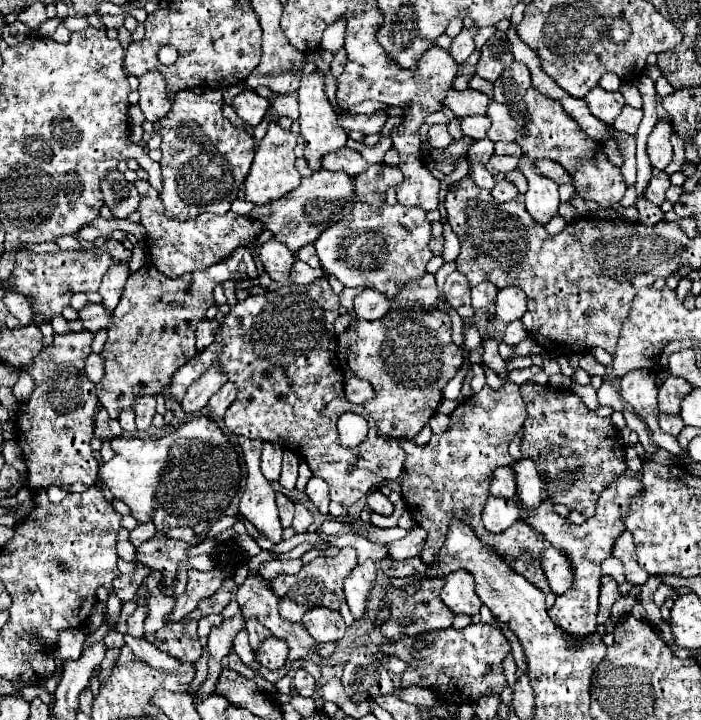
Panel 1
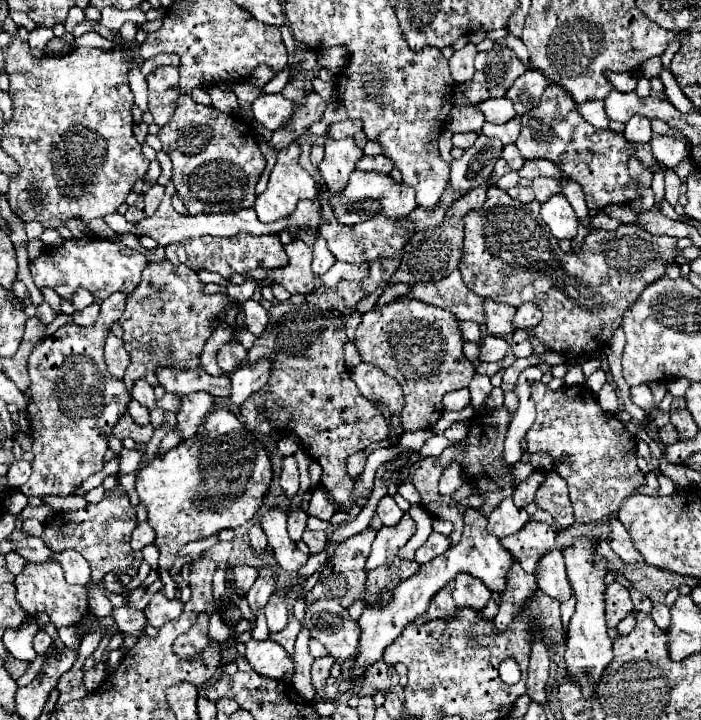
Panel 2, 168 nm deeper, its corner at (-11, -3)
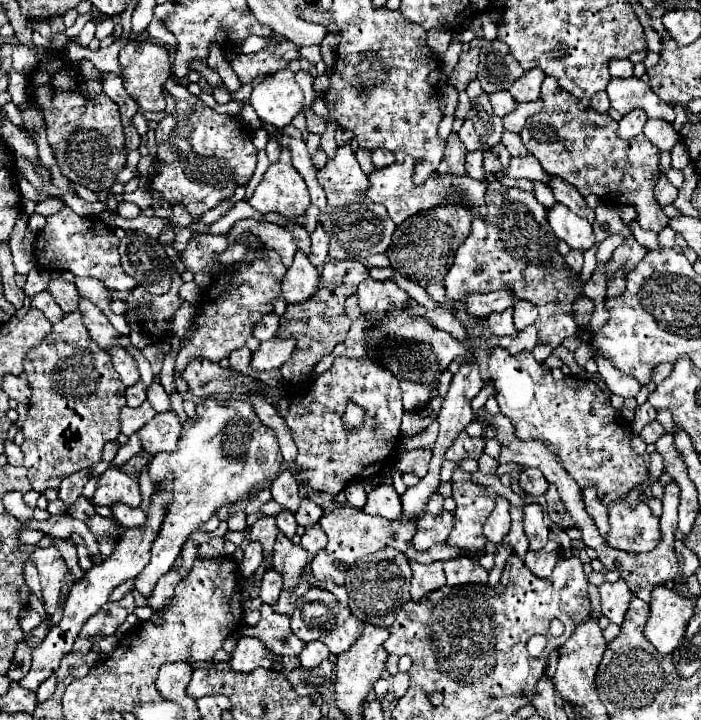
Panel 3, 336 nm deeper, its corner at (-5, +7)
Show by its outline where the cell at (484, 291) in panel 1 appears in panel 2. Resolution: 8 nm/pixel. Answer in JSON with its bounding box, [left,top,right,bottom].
[485,300,515,338]

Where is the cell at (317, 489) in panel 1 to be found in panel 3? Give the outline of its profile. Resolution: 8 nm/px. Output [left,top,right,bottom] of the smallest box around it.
[297,498,323,526]

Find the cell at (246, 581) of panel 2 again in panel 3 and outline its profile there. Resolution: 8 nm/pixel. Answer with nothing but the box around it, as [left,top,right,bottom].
[239,542,261,578]

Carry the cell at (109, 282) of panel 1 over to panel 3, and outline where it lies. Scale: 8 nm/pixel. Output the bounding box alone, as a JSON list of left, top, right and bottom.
[21,312,125,492]

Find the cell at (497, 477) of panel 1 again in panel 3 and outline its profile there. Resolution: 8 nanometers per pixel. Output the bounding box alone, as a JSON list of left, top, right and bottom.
[519,466,549,496]

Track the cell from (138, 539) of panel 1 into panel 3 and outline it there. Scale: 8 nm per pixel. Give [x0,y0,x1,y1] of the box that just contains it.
[111,504,145,530]

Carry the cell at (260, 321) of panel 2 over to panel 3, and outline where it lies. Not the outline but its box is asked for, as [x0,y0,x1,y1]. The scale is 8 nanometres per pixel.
[253,312,279,342]

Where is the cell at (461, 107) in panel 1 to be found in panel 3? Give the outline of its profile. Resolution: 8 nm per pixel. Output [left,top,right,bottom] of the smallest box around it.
[489,90,517,116]

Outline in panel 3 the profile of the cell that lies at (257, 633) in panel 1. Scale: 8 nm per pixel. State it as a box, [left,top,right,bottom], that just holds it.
[259,570,283,606]

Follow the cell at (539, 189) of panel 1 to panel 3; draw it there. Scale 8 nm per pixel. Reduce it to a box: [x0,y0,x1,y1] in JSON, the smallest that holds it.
[547,204,595,250]

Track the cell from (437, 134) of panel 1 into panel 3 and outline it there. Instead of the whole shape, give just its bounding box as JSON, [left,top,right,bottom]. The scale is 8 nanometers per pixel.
[459,120,481,150]

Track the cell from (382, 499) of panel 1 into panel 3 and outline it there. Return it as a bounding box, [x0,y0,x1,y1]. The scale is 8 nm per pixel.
[363,486,401,520]

